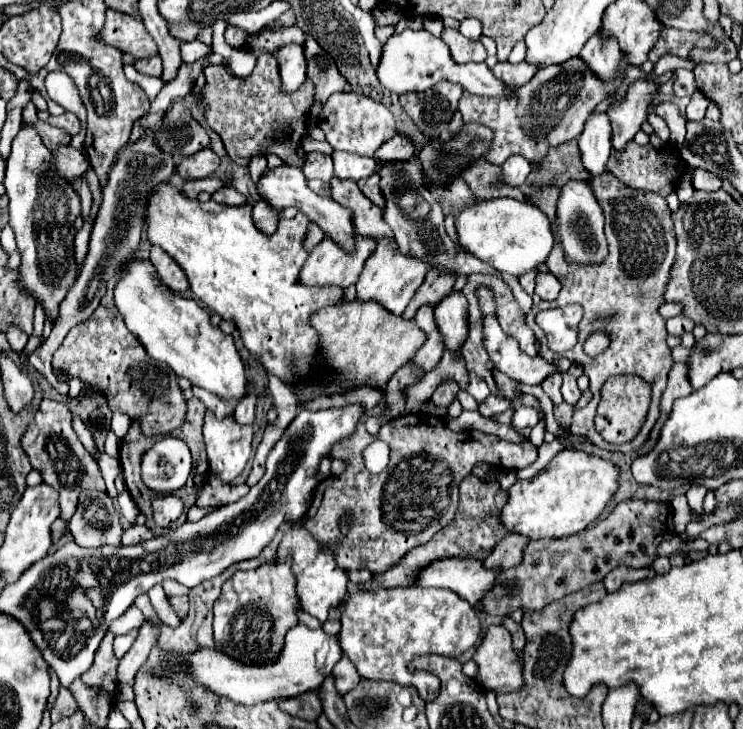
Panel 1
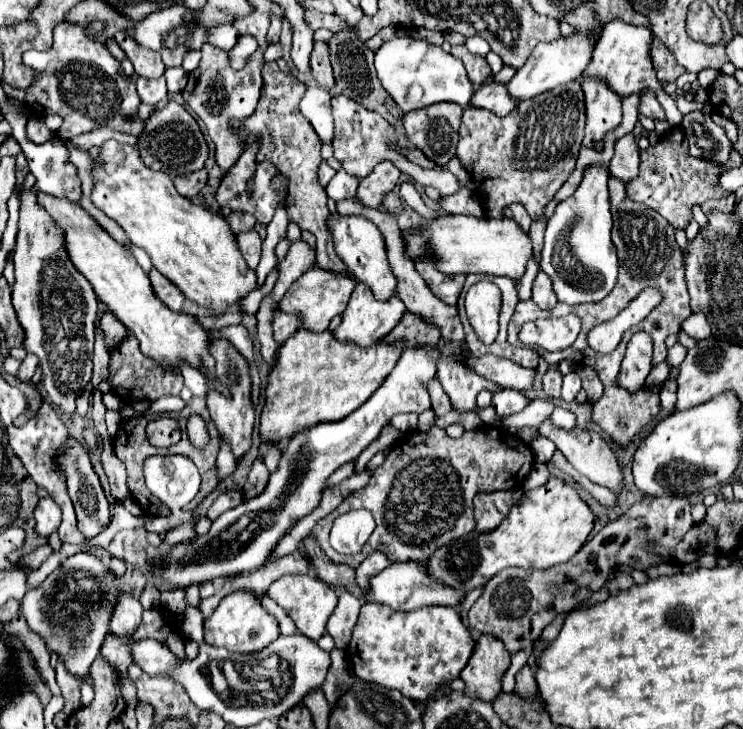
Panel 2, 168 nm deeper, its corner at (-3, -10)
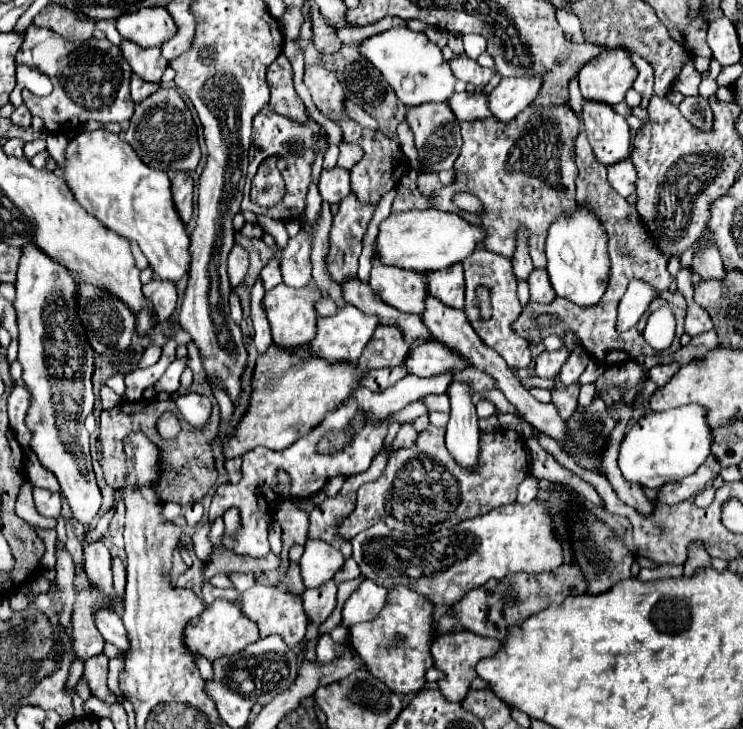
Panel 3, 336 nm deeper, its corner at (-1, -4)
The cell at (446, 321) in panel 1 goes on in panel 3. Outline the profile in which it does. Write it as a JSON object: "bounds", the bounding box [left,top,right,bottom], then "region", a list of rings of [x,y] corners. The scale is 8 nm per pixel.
{"bounds":[447,382,479,468],"region":[[[451,382],[447,388],[451,400],[451,420],[447,424],[447,448],[465,468],[475,466],[479,454],[479,426],[475,404],[471,400],[471,382]]]}

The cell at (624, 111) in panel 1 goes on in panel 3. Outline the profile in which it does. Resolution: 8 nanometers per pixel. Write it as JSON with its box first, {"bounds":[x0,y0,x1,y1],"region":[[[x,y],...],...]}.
{"bounds":[607,158,637,196],"region":[[[623,158],[619,162],[615,162],[613,166],[607,166],[609,172],[609,184],[621,194],[621,196],[629,196],[635,192],[635,178],[637,178],[637,170],[631,162],[631,158]]]}

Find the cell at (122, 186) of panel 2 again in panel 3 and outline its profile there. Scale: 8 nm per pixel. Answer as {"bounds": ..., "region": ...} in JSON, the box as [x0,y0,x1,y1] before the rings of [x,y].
{"bounds":[65,130,189,282],"region":[[[109,130],[81,132],[69,140],[65,180],[77,202],[103,226],[123,238],[135,240],[147,256],[157,278],[179,282],[189,274],[189,232],[173,206],[171,182],[163,170],[149,168],[121,134]]]}

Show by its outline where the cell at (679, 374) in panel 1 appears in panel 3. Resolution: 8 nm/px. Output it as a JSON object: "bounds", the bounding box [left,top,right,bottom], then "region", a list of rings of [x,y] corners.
{"bounds":[647,362,679,388],"region":[[[671,362],[671,364],[657,364],[657,366],[653,366],[649,372],[647,372],[647,376],[659,386],[659,388],[663,388],[671,378],[673,378],[673,374],[679,370],[679,364],[677,362]]]}

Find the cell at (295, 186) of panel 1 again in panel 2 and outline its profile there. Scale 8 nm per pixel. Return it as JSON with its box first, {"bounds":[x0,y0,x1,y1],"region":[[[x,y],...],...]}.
{"bounds":[327,214,397,300],"region":[[[333,214],[327,224],[331,228],[331,234],[335,240],[335,250],[337,250],[339,258],[343,258],[343,262],[355,274],[355,278],[359,282],[367,284],[377,300],[389,300],[391,296],[395,296],[397,278],[389,268],[385,240],[383,240],[383,234],[379,232],[379,228],[363,216],[341,216],[341,214]]]}

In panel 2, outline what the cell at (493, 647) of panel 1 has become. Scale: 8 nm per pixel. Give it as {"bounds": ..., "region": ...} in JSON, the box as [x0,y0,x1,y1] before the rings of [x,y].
{"bounds":[459,634,511,702],"region":[[[481,634],[475,642],[467,666],[459,674],[459,678],[465,682],[463,694],[493,702],[501,692],[501,678],[509,664],[511,654],[505,650],[503,642],[489,634]]]}

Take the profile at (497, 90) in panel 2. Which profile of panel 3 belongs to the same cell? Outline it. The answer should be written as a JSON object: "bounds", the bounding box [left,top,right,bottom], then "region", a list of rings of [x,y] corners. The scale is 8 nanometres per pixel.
{"bounds":[447,90,491,120],"region":[[[465,90],[461,94],[453,94],[453,98],[449,98],[447,104],[451,106],[457,120],[477,120],[477,118],[491,116],[487,94],[481,94],[481,92],[467,92]]]}

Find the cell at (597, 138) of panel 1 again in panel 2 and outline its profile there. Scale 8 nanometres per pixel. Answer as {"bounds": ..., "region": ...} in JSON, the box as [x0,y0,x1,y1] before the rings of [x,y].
{"bounds":[541,164,617,306],"region":[[[591,164],[579,188],[575,190],[573,196],[567,200],[559,202],[555,208],[555,216],[549,218],[547,228],[545,228],[545,246],[541,252],[541,270],[551,278],[553,282],[553,292],[559,302],[565,302],[569,306],[575,304],[585,304],[585,302],[599,302],[603,300],[615,286],[617,282],[617,254],[615,246],[611,242],[611,212],[609,212],[609,194],[607,194],[607,180],[609,172],[605,164]]]}

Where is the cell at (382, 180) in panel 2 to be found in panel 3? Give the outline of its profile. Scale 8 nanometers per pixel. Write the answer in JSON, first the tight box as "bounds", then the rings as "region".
{"bounds":[327,192,377,284],"region":[[[351,192],[341,200],[341,208],[333,218],[331,228],[331,248],[327,254],[327,264],[333,280],[339,284],[345,278],[357,276],[357,260],[361,256],[361,240],[367,232],[369,220],[373,218],[377,204],[361,204]]]}

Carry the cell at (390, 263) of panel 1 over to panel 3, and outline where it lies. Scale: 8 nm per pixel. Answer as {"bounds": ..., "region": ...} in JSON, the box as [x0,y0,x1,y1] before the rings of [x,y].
{"bounds":[311,304,377,362],"region":[[[345,304],[335,316],[319,318],[311,350],[333,362],[357,362],[377,326],[377,316],[367,316],[355,306]]]}

